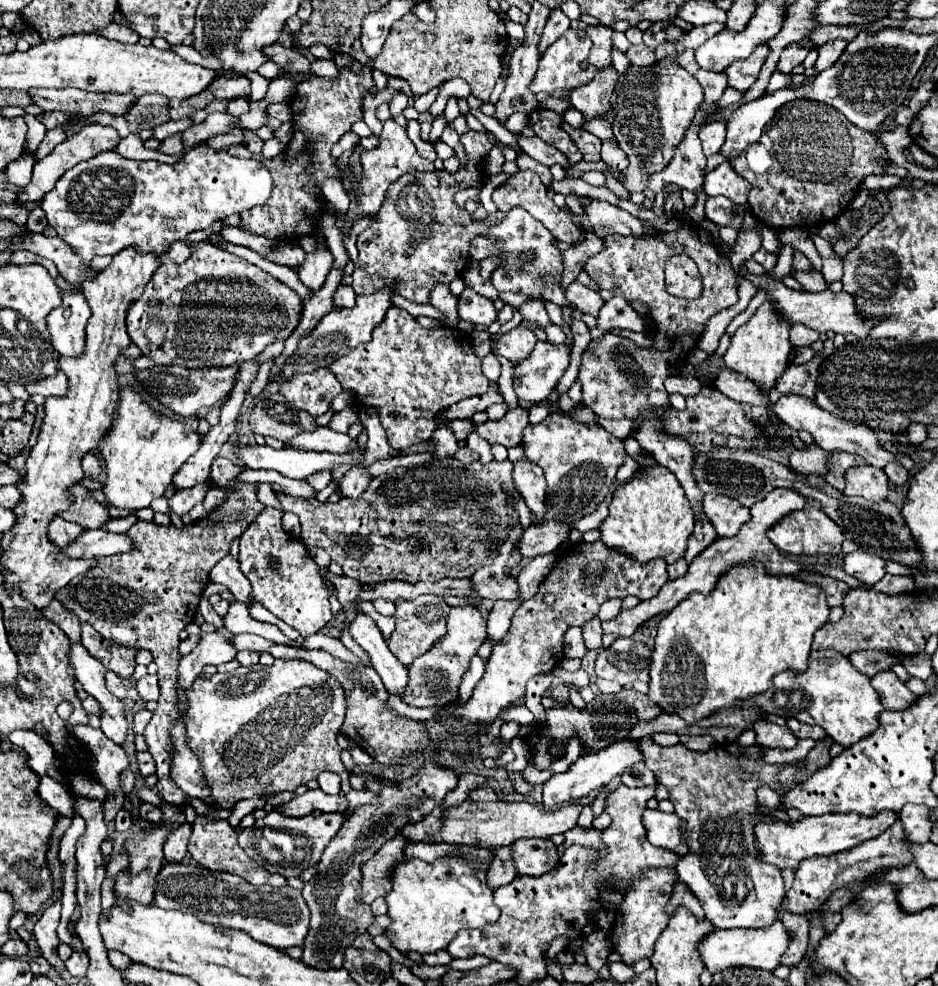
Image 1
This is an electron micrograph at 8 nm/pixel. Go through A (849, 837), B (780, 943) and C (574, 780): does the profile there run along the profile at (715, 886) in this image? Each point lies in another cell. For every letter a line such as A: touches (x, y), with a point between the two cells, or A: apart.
A: touches (757, 845)
B: touches (747, 927)
C: touches (640, 750)

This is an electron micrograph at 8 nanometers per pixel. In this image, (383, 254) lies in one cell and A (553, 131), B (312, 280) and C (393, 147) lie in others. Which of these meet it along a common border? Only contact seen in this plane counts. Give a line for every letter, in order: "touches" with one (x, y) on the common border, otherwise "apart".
A: apart
B: apart
C: touches (395, 181)

